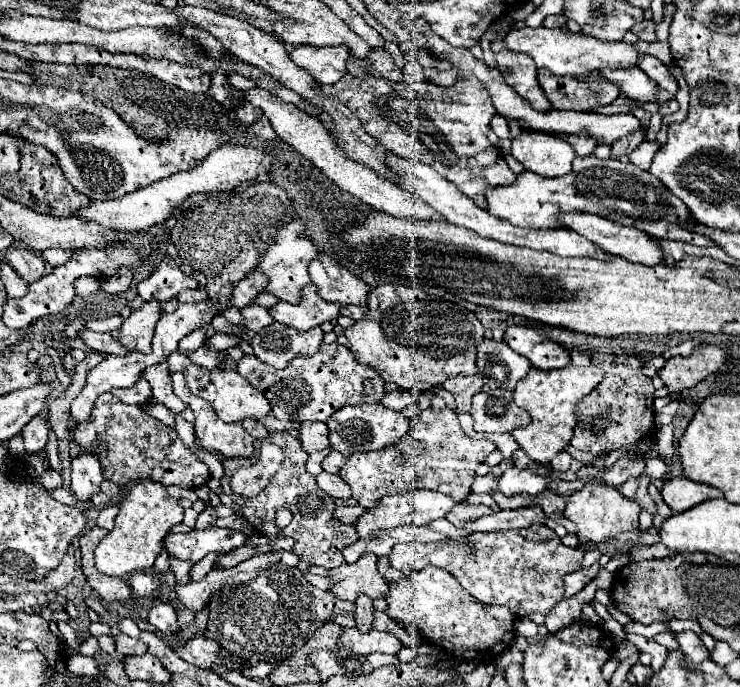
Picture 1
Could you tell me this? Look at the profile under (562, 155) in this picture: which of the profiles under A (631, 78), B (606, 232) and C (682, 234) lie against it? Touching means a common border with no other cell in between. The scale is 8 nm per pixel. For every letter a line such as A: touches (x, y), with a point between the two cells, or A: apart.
A: apart
B: apart
C: touches (547, 177)

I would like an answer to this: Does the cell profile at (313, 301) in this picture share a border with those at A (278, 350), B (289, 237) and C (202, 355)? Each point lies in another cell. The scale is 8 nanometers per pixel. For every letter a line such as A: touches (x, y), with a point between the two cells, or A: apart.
A: touches (295, 327)
B: touches (299, 301)
C: apart

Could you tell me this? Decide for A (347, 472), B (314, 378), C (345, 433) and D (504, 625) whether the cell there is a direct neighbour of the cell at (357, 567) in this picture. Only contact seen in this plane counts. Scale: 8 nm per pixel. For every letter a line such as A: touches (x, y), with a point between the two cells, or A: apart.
A: apart
B: apart
C: apart
D: touches (388, 590)

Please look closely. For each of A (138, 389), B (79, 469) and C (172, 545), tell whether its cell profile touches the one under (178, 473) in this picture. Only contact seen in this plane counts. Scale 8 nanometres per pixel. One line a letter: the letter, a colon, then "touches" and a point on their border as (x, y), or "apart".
A: touches (122, 400)
B: touches (100, 465)
C: apart

